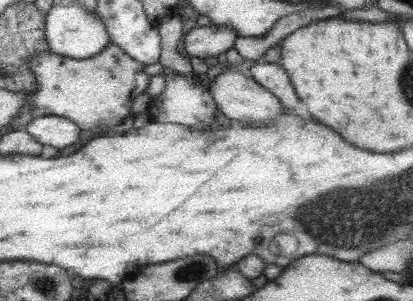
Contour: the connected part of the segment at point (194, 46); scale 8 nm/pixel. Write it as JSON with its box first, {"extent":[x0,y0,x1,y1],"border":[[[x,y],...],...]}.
{"extent":[181,25,236,58],"border":[[[191,25],[181,37],[183,54],[189,58],[207,58],[209,56],[222,57],[233,47],[236,34],[228,26],[194,26]]]}

